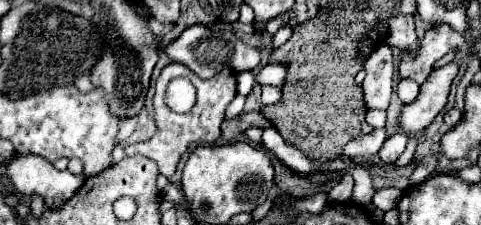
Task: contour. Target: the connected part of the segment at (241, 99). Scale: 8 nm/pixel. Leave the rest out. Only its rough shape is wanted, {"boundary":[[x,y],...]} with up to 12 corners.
{"boundary":[[246,96],[236,98],[226,108],[226,118],[236,118],[242,112]]}

